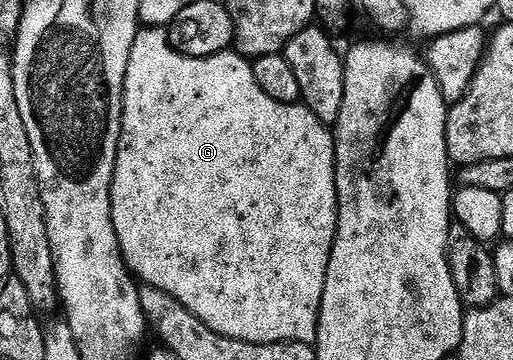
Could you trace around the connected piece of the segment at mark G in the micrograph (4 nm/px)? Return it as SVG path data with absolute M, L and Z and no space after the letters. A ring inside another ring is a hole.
M140 29L133 52L129 52L129 68L125 72L123 131L115 161L115 179L111 185L111 211L119 247L132 275L140 283L173 296L177 304L185 304L185 308L189 308L197 320L213 328L213 332L249 344L314 343L319 331L321 300L325 296L325 280L339 219L335 136L325 123L309 112L307 106L281 104L265 96L265 92L261 92L261 84L257 84L254 65L242 54L228 52L208 58L181 56L169 44L166 29Z

